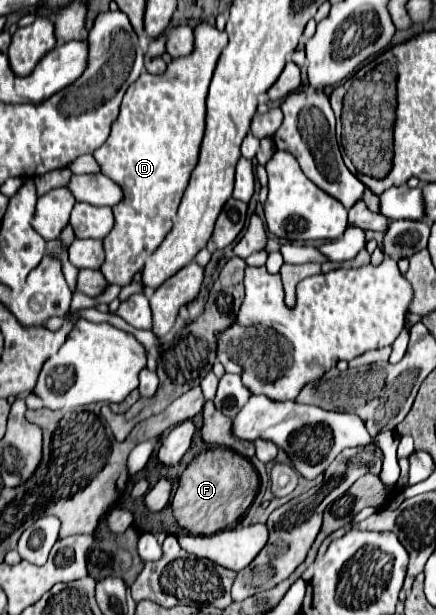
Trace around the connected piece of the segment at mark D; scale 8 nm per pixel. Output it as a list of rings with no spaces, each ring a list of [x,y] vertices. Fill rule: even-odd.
[[[198,23],[194,27],[192,55],[172,59],[162,75],[142,73],[128,87],[110,137],[92,153],[100,165],[100,173],[124,191],[124,199],[112,207],[114,227],[102,239],[106,259],[100,271],[110,285],[130,285],[134,273],[142,271],[146,259],[172,229],[182,193],[198,163],[208,85],[226,43],[226,31],[218,31],[210,23]]]

